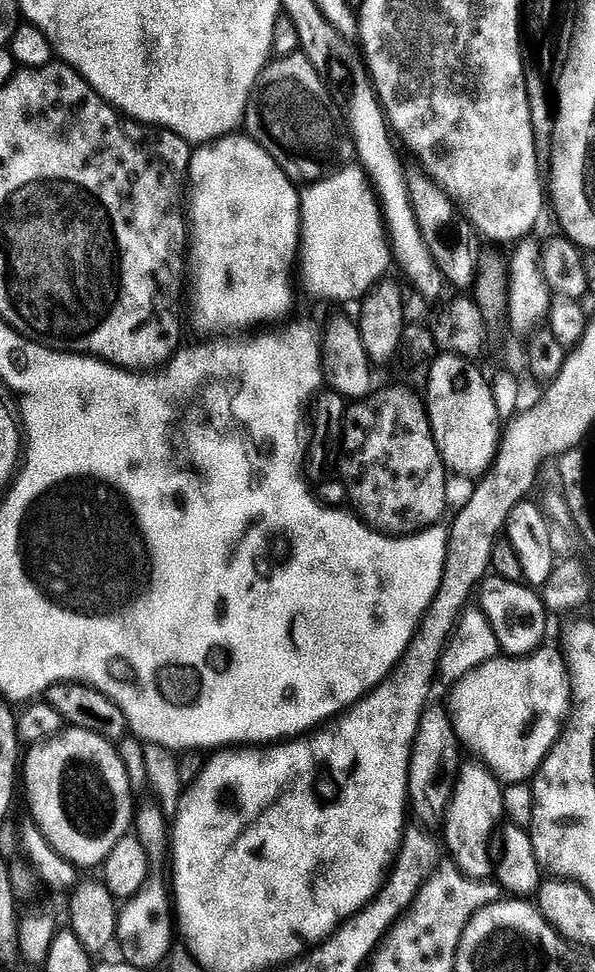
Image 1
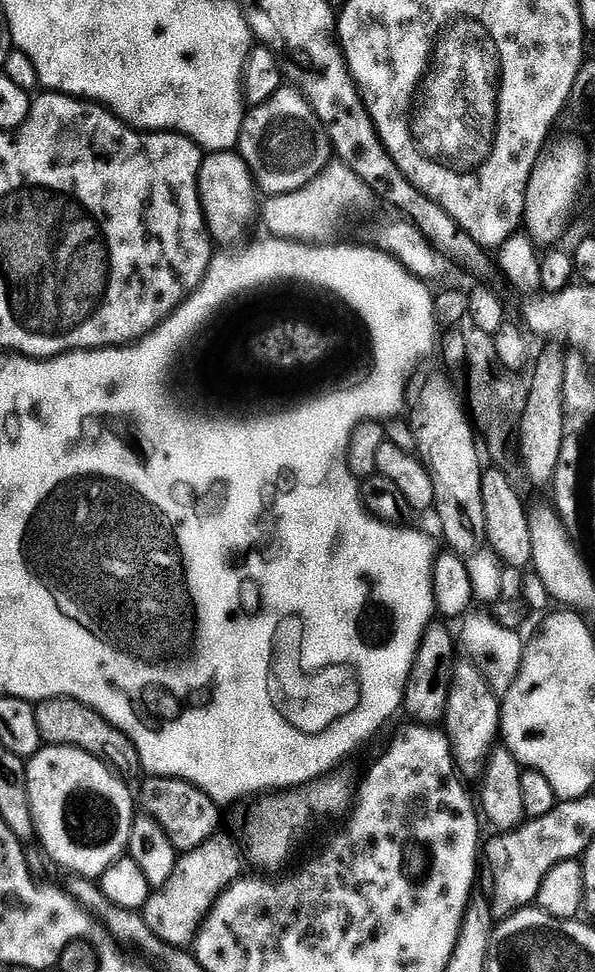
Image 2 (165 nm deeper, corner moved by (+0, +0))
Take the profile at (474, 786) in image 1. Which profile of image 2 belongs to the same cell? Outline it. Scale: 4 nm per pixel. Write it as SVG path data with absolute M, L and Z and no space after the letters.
M460 662L455 665L442 728L452 747L456 767L461 773L479 773L492 749L497 747L500 736L501 703L501 697L489 686L484 673L475 664Z

